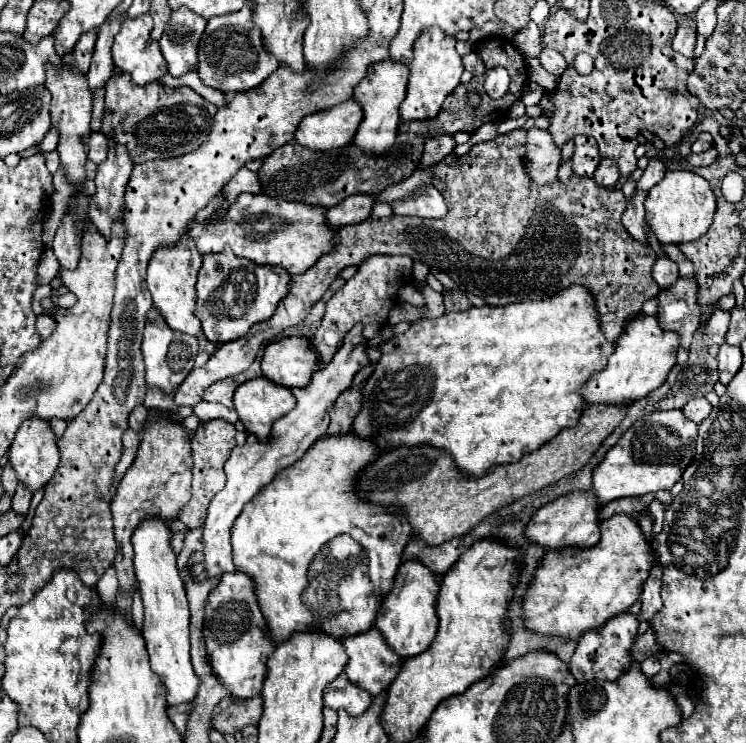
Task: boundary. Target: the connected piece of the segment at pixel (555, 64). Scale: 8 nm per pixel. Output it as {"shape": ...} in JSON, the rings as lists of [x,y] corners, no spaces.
{"shape":[[[543,48],[539,60],[541,60],[541,64],[545,66],[545,70],[551,72],[551,74],[555,74],[555,76],[561,76],[561,74],[567,70],[567,62],[565,62],[565,58],[563,58],[557,50]]]}

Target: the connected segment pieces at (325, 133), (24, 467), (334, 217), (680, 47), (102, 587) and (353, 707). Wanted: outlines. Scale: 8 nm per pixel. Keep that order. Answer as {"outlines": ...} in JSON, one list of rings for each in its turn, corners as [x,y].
{"outlines":[[[[353,98],[321,110],[317,114],[307,114],[297,126],[295,140],[311,150],[333,150],[349,144],[357,126],[361,124],[361,106]]],[[[29,418],[23,422],[21,430],[17,430],[17,436],[9,448],[9,462],[13,464],[19,482],[25,482],[33,492],[43,488],[47,480],[55,474],[59,466],[59,448],[57,448],[57,436],[51,430],[49,422],[43,418]]],[[[369,194],[349,196],[349,198],[345,198],[345,202],[339,202],[337,206],[327,210],[327,222],[335,230],[349,226],[349,224],[365,222],[371,216],[373,204],[375,204],[375,198],[369,196]]],[[[679,26],[677,34],[673,38],[673,50],[677,50],[679,54],[687,56],[687,58],[695,58],[693,50],[695,50],[695,30],[687,28],[687,26]]],[[[109,566],[109,570],[103,574],[103,578],[97,582],[97,592],[101,596],[101,602],[105,606],[113,606],[115,604],[115,596],[117,596],[119,584],[117,584],[117,576],[115,576],[115,568]]],[[[339,674],[333,682],[329,682],[329,686],[325,688],[323,700],[325,700],[325,706],[329,706],[333,710],[345,708],[351,716],[363,714],[373,702],[371,694],[367,690],[355,686],[353,682],[349,682],[349,678],[345,674]]]]}

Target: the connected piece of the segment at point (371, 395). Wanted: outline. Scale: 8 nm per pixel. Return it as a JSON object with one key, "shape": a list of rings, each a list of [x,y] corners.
{"shape":[[[573,284],[545,300],[525,300],[525,302],[515,302],[515,304],[501,306],[501,308],[499,306],[481,306],[481,308],[471,306],[469,310],[447,312],[435,320],[419,320],[419,322],[411,324],[405,334],[395,336],[381,346],[381,358],[377,362],[377,368],[365,382],[363,408],[353,422],[353,434],[371,438],[381,448],[433,444],[433,446],[449,452],[461,472],[473,474],[473,476],[483,476],[493,464],[517,462],[517,460],[521,460],[523,454],[535,452],[543,444],[553,440],[561,430],[573,428],[577,424],[579,416],[583,414],[583,408],[587,406],[587,402],[581,394],[581,386],[591,378],[593,372],[603,370],[605,362],[613,350],[615,350],[615,344],[609,342],[607,338],[603,338],[603,332],[599,326],[599,314],[595,310],[595,300],[593,300],[591,290],[587,286],[579,286],[579,284]]]}

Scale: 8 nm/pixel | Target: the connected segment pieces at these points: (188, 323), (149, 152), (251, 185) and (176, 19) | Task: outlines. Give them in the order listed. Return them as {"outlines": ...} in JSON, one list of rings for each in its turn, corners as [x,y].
{"outlines":[[[[189,232],[183,234],[183,238],[179,238],[179,242],[175,242],[173,246],[161,246],[161,250],[157,250],[151,260],[149,260],[149,268],[147,268],[147,288],[153,296],[153,306],[163,314],[165,322],[179,332],[189,332],[189,334],[197,334],[201,330],[199,318],[195,318],[195,282],[197,282],[197,272],[201,268],[201,254],[195,248],[193,238],[189,236]]],[[[125,72],[111,76],[105,90],[105,118],[101,130],[107,134],[107,138],[121,142],[135,164],[175,158],[197,150],[209,136],[213,116],[217,114],[217,106],[187,86],[169,88],[161,82],[137,86]]],[[[241,168],[227,184],[225,184],[225,198],[229,202],[235,202],[239,198],[239,194],[243,192],[251,192],[251,194],[261,194],[261,182],[257,172],[251,172],[247,168]]],[[[187,6],[171,12],[159,42],[171,76],[181,76],[197,64],[197,44],[205,26],[207,20],[193,14]]]]}

